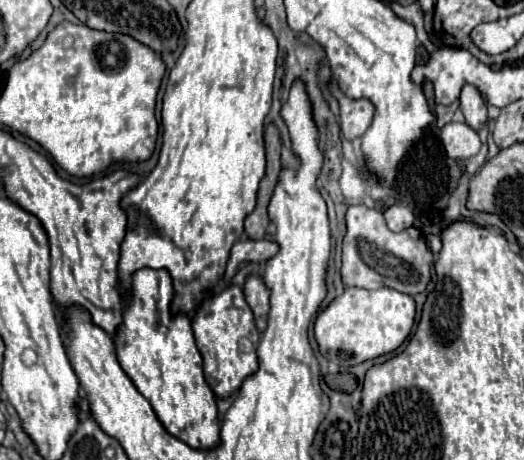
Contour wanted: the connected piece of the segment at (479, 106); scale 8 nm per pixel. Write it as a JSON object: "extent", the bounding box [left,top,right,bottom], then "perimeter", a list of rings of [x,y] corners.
{"extent":[460,85,488,131],"perimeter":[[[466,85],[462,89],[462,95],[460,95],[460,109],[466,117],[466,123],[474,129],[474,131],[480,131],[482,127],[486,127],[488,123],[488,113],[486,113],[486,101],[482,99],[480,91],[472,85]]]}

